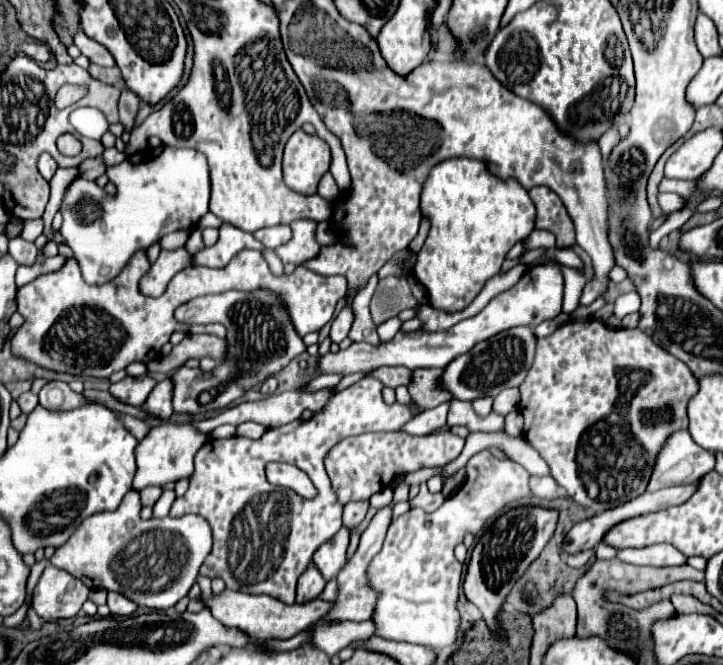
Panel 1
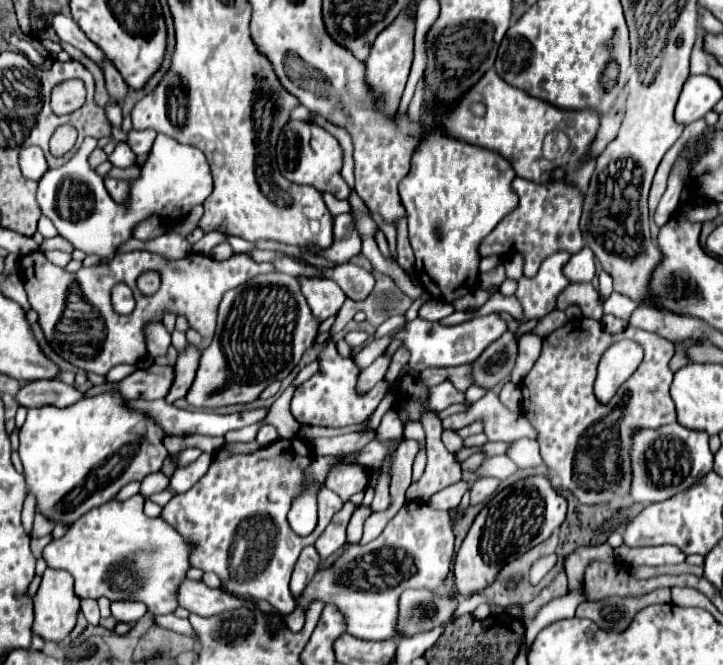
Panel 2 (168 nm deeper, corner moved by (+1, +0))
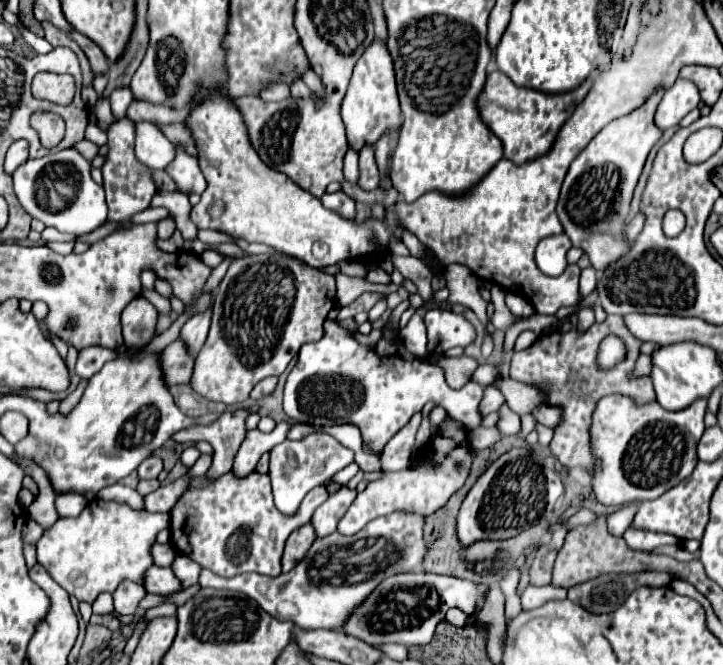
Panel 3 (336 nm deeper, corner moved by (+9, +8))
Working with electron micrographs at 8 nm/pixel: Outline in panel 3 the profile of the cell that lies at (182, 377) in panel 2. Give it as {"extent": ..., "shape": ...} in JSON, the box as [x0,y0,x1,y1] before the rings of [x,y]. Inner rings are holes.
{"extent":[181,311,211,357],"shape":[[[211,311],[193,315],[183,327],[181,327],[181,341],[185,341],[185,345],[189,345],[189,353],[193,353],[193,357],[199,353],[199,349],[203,347],[205,339],[207,339],[207,331],[209,331],[209,323],[211,323]]]}

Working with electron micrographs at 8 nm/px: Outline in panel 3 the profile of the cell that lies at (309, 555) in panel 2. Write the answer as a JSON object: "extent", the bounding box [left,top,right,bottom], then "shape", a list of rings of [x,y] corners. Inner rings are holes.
{"extent":[283,523,315,571],"shape":[[[311,523],[293,531],[287,539],[285,553],[283,553],[283,571],[291,571],[297,565],[297,561],[301,561],[301,557],[305,557],[305,553],[313,545],[313,541],[315,541],[315,531],[313,531]]]}

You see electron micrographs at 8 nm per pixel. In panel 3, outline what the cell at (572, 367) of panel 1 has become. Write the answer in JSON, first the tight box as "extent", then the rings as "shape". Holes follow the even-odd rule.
{"extent":[511,317,657,475],"shape":[[[607,317],[603,323],[593,323],[587,331],[579,329],[553,329],[551,333],[541,335],[529,349],[513,353],[511,359],[511,379],[533,385],[541,391],[545,405],[561,409],[561,421],[553,427],[553,439],[551,439],[551,451],[559,459],[559,463],[567,469],[579,467],[585,473],[593,475],[593,469],[597,469],[597,457],[593,457],[593,445],[589,437],[589,425],[591,425],[591,413],[599,397],[607,393],[621,393],[631,397],[637,405],[647,405],[657,401],[653,393],[653,381],[651,377],[631,377],[631,371],[635,367],[635,361],[641,353],[643,341],[637,341],[629,329],[625,329],[623,317]],[[609,333],[619,335],[625,345],[629,347],[627,359],[617,365],[611,371],[599,371],[593,359],[593,343],[601,343],[601,339]]]}

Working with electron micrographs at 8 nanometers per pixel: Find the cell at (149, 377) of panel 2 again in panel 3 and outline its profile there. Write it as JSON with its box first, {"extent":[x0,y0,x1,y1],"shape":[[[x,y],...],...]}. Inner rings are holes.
{"extent":[159,339,193,385],"shape":[[[181,339],[173,341],[159,353],[159,365],[163,371],[165,385],[179,385],[179,383],[189,383],[191,371],[193,371],[193,357],[187,353],[187,347],[183,345]]]}

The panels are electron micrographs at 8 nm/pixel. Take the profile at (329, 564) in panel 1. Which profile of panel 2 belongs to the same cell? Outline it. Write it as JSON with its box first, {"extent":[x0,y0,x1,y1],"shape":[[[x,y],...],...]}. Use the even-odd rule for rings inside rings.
{"extent":[315,501,357,559],"shape":[[[347,501],[335,513],[335,517],[325,527],[325,531],[319,535],[319,539],[315,541],[315,549],[321,555],[321,559],[327,559],[331,553],[335,553],[339,547],[343,547],[343,543],[345,543],[345,529],[347,529],[347,523],[349,523],[349,519],[351,519],[355,509],[357,509],[357,505]]]}

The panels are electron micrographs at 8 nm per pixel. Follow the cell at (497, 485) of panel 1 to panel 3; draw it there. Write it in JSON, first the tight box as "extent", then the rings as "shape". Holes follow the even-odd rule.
{"extent":[199,513,425,629],"shape":[[[391,513],[373,519],[351,537],[341,533],[315,539],[309,553],[289,573],[279,577],[265,577],[259,573],[237,575],[231,579],[219,577],[209,569],[201,571],[199,585],[213,589],[241,591],[253,597],[271,617],[279,621],[293,621],[301,629],[341,629],[353,615],[353,609],[369,597],[369,593],[385,579],[397,573],[411,573],[421,567],[425,559],[425,515],[419,513]]]}

